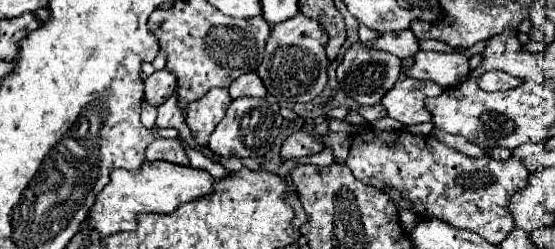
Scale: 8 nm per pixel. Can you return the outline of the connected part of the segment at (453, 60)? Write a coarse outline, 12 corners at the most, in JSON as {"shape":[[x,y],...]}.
{"shape":[[420,50],[406,74],[446,88],[470,76],[464,52]]}

